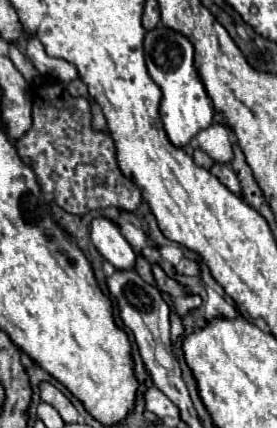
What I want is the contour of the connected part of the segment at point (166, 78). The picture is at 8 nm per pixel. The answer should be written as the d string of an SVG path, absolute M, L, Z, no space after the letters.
M159 23L153 31L147 31L147 35L145 35L145 63L147 63L147 71L149 71L151 79L161 87L161 93L163 93L159 113L161 113L161 121L167 131L167 137L175 147L185 147L201 129L207 129L213 123L213 115L215 115L215 111L211 107L211 99L207 97L203 83L193 67L193 45L181 33L167 29Z

